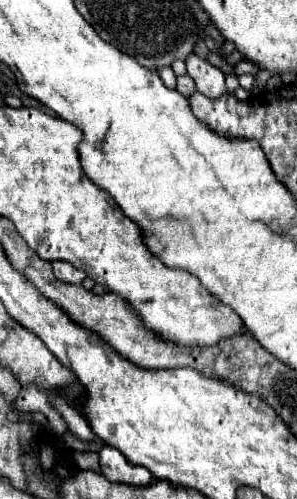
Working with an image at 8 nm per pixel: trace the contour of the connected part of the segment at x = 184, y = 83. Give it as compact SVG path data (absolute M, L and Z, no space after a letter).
M184 74L184 76L178 76L176 90L178 90L180 94L184 94L184 96L190 96L190 92L196 90L196 84L194 84L194 80L192 80L188 74Z

